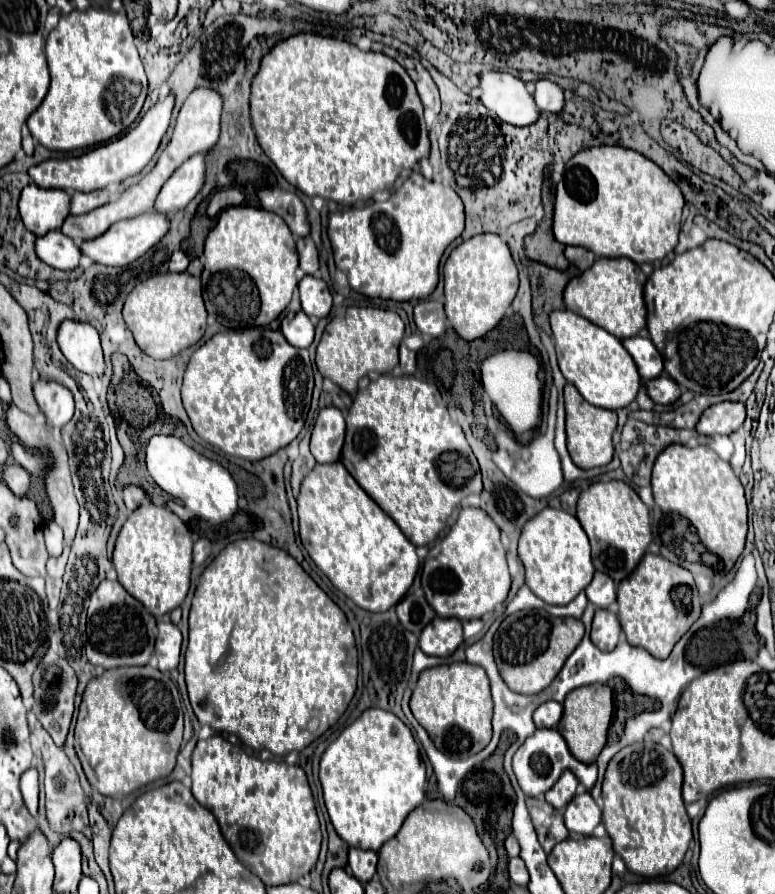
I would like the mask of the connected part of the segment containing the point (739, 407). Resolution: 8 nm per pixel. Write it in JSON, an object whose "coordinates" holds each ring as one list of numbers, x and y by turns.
{"coordinates":[[720,402,714,406,708,406,698,424,696,432,704,436,716,436,716,434,732,434,736,432,746,418,744,404,740,402]]}

